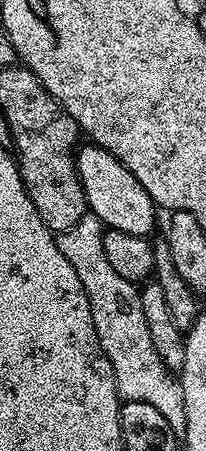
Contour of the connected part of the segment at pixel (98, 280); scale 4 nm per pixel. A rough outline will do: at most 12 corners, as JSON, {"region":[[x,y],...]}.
{"region":[[87,212],[57,231],[122,402],[184,428],[184,392],[156,356],[140,290]]}

